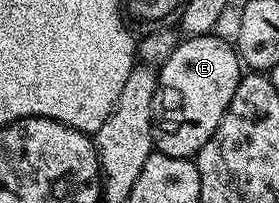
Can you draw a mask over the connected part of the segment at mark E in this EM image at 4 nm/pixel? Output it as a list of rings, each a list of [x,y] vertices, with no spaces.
[[[213,33],[193,35],[185,38],[170,53],[166,62],[158,68],[160,88],[156,91],[152,106],[152,142],[155,150],[162,155],[192,159],[210,141],[214,129],[218,129],[218,121],[222,121],[222,113],[230,105],[230,97],[234,97],[234,89],[238,89],[242,78],[242,64],[235,46],[222,41]]]

